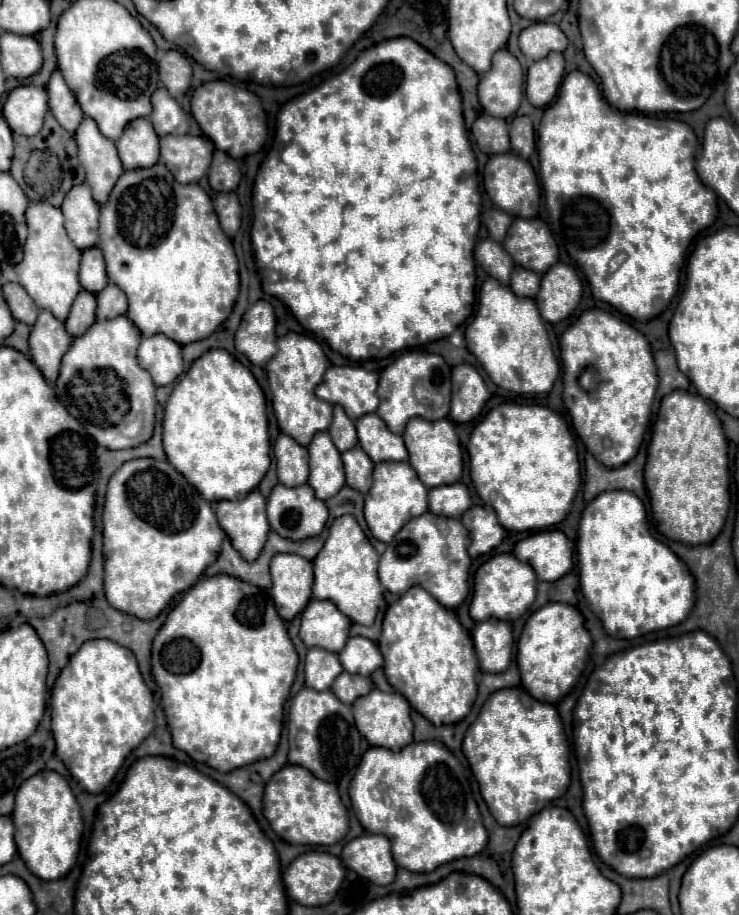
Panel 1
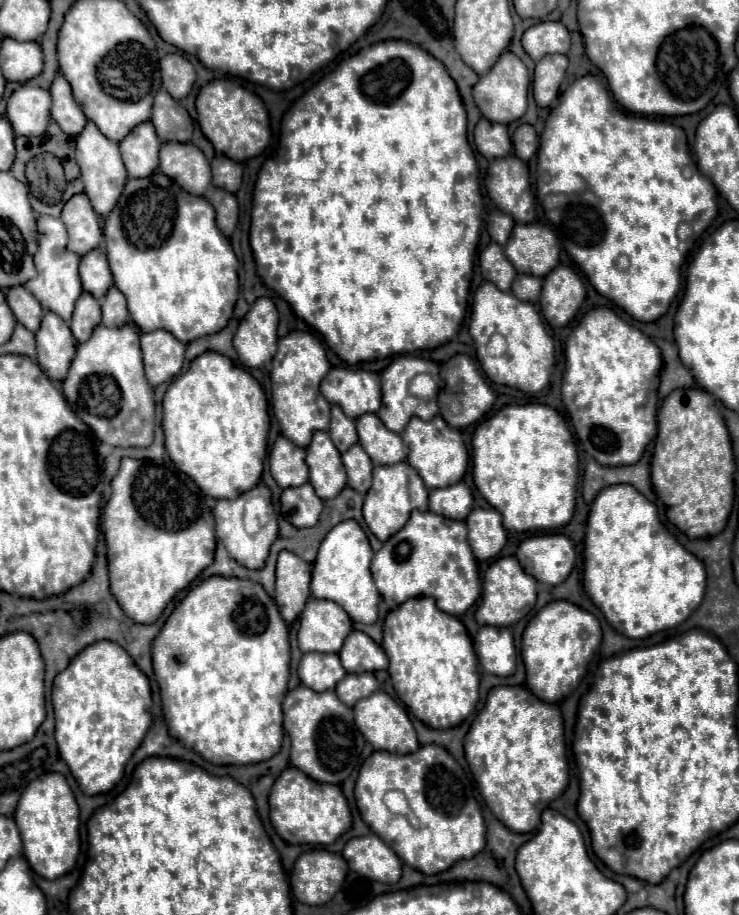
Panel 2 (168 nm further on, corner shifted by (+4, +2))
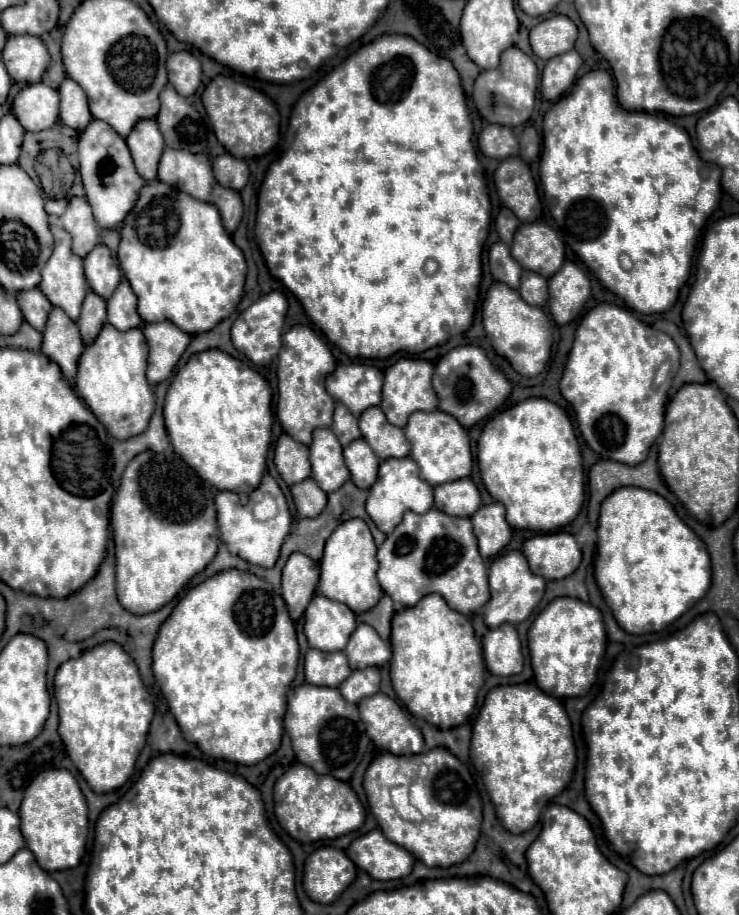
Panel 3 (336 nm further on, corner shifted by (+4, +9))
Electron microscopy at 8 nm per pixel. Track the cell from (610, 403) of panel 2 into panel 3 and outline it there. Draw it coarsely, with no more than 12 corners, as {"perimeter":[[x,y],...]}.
{"perimeter":[[601,303],[559,389],[603,459],[639,465],[663,431],[679,349]]}

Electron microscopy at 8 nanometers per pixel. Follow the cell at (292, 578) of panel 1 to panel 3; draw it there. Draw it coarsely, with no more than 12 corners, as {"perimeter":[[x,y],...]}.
{"perimeter":[[293,553],[283,599],[297,621],[319,583],[319,563]]}

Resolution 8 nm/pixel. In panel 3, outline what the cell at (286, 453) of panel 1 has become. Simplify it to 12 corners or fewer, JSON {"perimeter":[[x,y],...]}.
{"perimeter":[[283,433],[275,465],[287,485],[311,475],[309,447]]}

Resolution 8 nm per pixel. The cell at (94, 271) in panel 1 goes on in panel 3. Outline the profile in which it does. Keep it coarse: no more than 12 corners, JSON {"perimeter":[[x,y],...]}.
{"perimeter":[[103,243],[85,257],[89,287],[109,299],[121,271]]}

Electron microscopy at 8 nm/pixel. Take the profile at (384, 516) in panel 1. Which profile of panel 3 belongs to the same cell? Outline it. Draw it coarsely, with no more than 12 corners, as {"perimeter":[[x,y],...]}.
{"perimeter":[[411,457],[385,459],[367,513],[389,535],[405,511],[433,507]]}

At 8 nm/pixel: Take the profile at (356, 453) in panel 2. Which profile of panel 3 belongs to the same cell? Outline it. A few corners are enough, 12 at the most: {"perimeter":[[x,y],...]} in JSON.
{"perimeter":[[363,439],[343,449],[351,481],[369,489],[377,479],[379,459]]}

